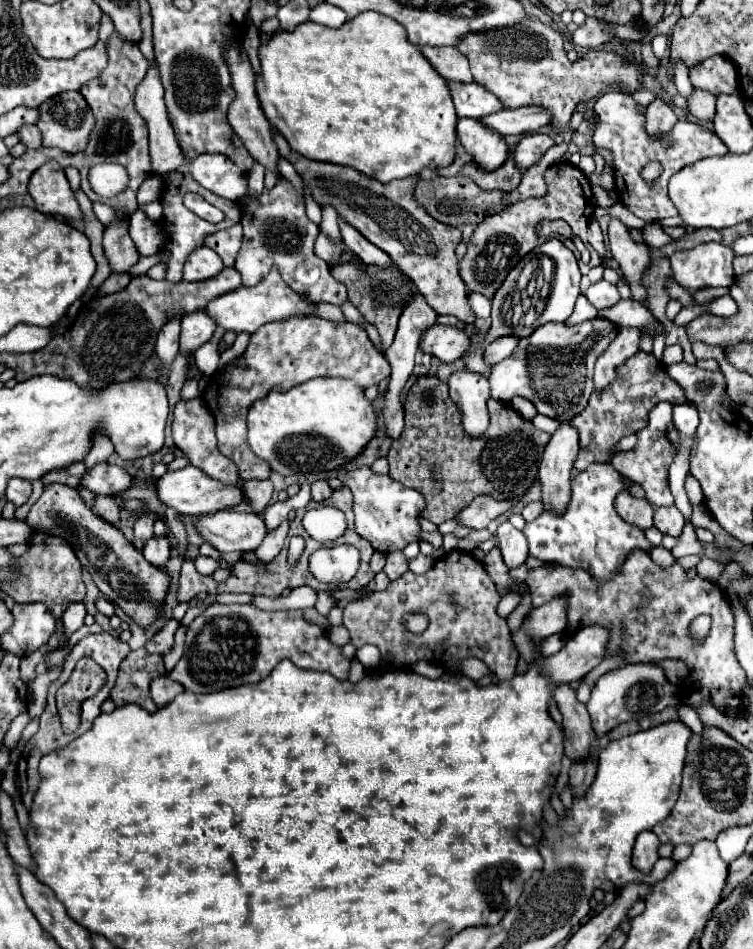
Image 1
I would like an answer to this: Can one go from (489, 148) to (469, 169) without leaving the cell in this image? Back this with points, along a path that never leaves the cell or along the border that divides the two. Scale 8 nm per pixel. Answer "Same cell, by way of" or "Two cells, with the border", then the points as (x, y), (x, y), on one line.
Two cells, with the border (471, 162), (474, 162), (481, 172), (492, 174), (509, 158)

